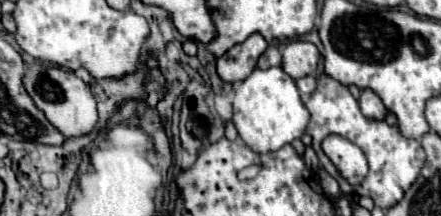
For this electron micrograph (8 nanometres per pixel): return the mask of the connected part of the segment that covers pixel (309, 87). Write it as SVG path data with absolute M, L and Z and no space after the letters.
M307 75L307 77L303 77L303 79L297 79L297 89L299 89L303 101L309 99L309 95L315 91L315 87L317 87L317 79L311 77L311 75Z

